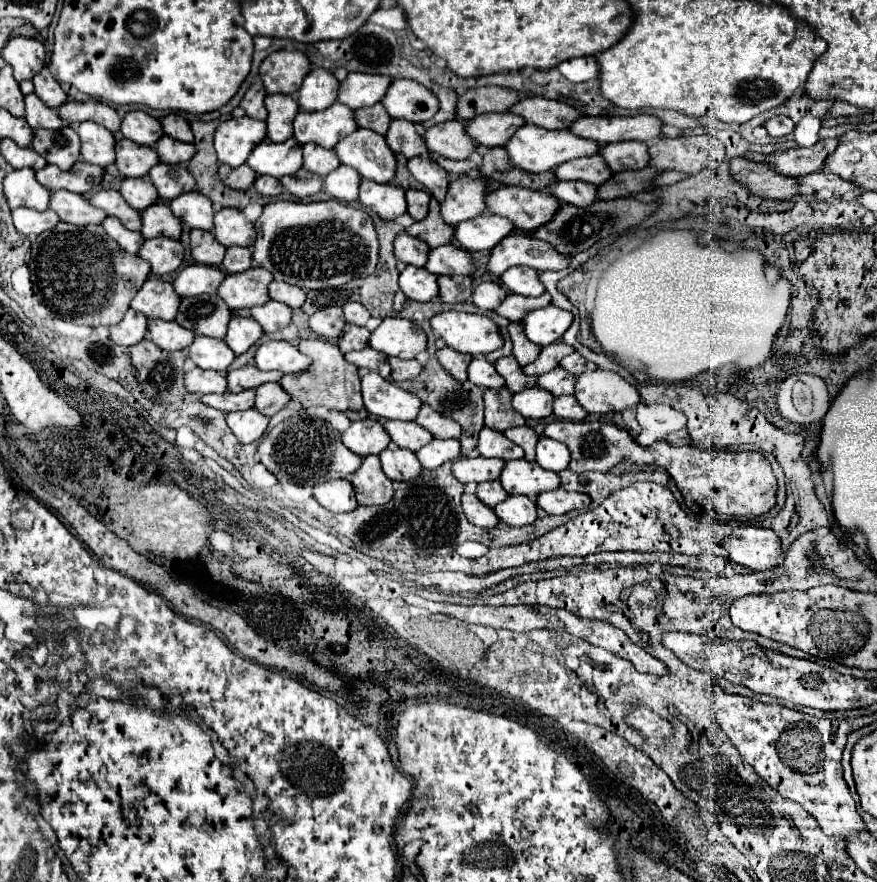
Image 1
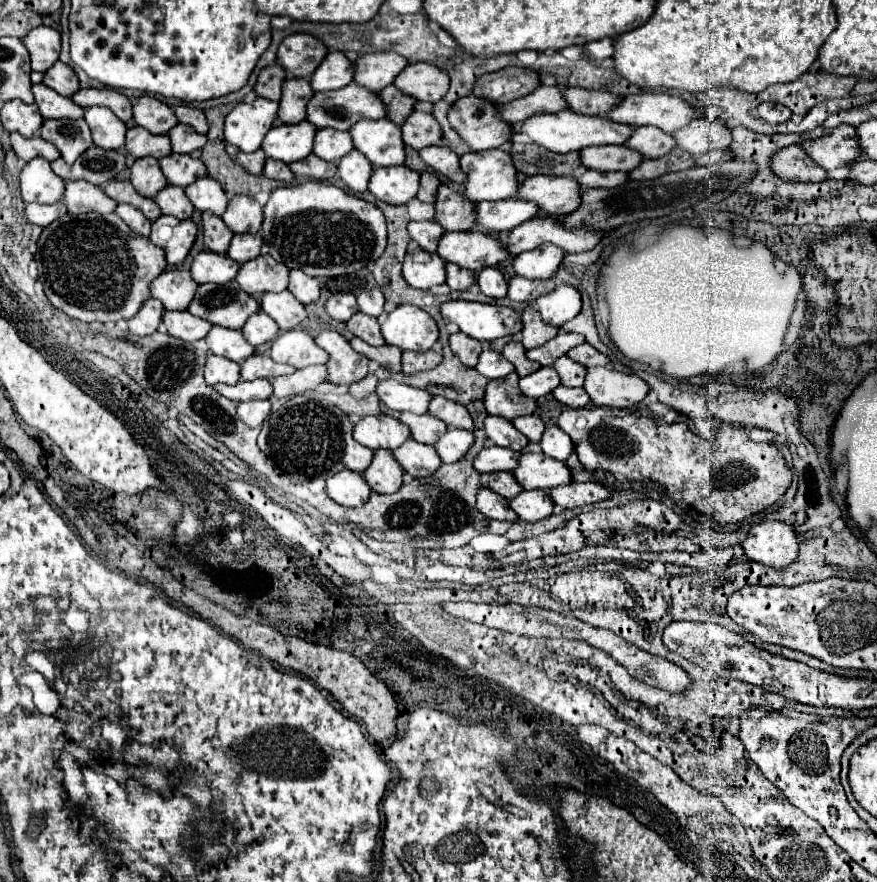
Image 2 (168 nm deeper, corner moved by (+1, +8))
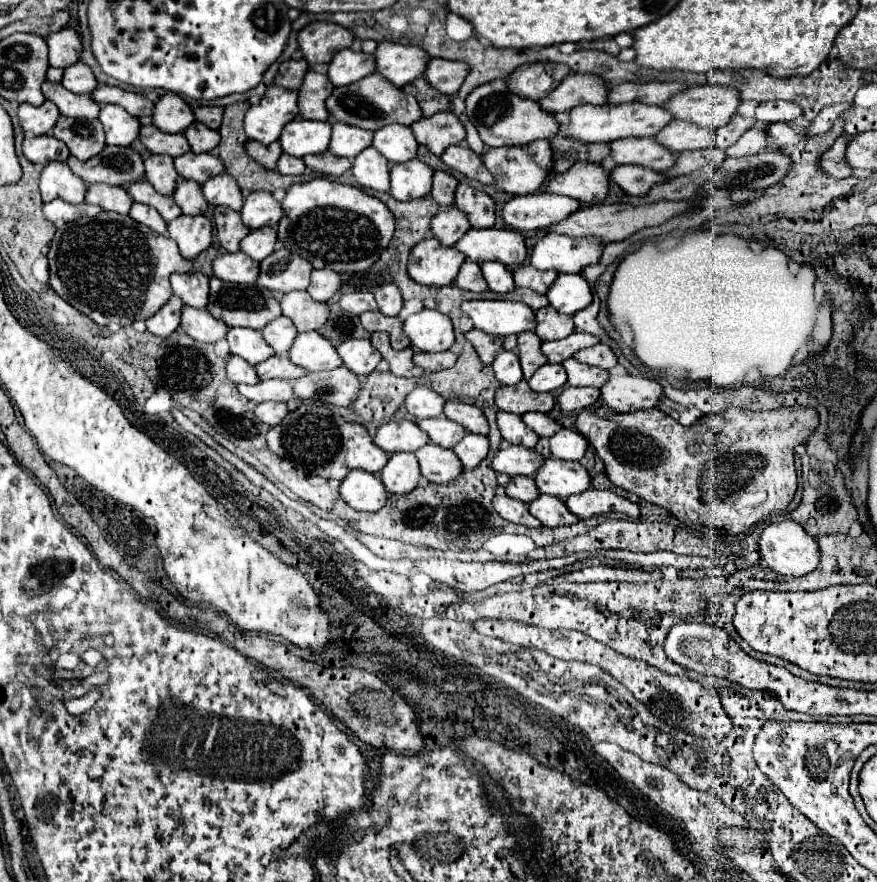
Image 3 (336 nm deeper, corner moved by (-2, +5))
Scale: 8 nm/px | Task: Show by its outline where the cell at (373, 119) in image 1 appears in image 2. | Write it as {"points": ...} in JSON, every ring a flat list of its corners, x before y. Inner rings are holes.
{"points":[[386,86,384,90,380,90,378,92,378,96,380,96,380,100,382,100,382,104,386,106,386,118,390,120,390,122,394,122,394,124,404,124,404,120,406,120,406,116,412,112,412,108,414,108,414,104,416,104,416,100,412,98,410,100,410,96,406,96,406,94,402,94,396,86]]}

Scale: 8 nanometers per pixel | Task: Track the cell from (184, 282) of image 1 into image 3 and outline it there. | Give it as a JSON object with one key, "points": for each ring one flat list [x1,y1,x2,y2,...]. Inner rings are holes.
{"points":[[243,251,225,253,213,261,213,273,223,281,253,285,259,275,259,263,249,259]]}

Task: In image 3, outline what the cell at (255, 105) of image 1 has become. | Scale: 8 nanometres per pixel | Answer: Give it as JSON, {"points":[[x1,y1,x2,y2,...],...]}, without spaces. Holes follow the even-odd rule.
{"points":[[289,59,285,63,281,63,279,67,279,73,275,77,275,83,281,85,281,87,287,87,287,89,299,89,301,83,303,83,303,77,305,73,309,71,309,63,305,63,305,59]]}

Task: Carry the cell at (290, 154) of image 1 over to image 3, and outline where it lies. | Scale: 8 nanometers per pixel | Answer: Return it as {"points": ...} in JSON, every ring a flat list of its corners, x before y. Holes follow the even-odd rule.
{"points":[[293,119,285,125,281,133,281,147,293,157,305,157,309,153,323,153,329,147,331,123,329,121,311,121,311,119]]}

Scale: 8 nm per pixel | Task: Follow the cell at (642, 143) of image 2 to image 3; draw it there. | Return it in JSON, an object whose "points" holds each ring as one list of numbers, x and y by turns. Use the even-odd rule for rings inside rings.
{"points":[[681,119,671,121,665,129,657,135,657,141,671,151,685,151,685,149,703,149,715,145,715,131,709,127,697,127,695,123,681,123]]}

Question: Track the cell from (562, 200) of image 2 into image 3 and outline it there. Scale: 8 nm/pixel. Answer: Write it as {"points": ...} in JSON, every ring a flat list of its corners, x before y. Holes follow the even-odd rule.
{"points":[[575,163,565,175,555,175,547,183,547,191,569,195,583,205,599,205,609,193,609,171,601,163]]}

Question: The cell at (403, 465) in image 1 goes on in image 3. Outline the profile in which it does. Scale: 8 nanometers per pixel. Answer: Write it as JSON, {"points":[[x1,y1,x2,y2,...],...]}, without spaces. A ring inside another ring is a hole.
{"points":[[427,443,425,447,421,447,415,457,419,461,421,475,431,483,451,483,463,471,461,461,453,453,453,449,443,449,435,443]]}

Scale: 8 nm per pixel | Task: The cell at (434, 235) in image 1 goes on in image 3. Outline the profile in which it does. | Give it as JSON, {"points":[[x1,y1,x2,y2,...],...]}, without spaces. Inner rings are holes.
{"points":[[459,183,455,195,455,207,469,215,473,227,485,229,495,225,495,201,487,193,477,191,467,183]]}

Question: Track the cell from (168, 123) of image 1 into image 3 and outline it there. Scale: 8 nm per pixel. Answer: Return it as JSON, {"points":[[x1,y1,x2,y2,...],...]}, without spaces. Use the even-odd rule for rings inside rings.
{"points":[[199,107,195,109,195,117,211,129,219,129,223,119,223,107]]}

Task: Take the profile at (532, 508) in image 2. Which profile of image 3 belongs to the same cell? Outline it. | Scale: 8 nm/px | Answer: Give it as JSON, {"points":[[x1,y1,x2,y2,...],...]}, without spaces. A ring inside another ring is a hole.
{"points":[[541,495,539,499,529,503,529,511,533,517,537,517,545,527,563,527,563,525,573,525,579,521,577,515,567,511,565,501,551,497,551,495]]}

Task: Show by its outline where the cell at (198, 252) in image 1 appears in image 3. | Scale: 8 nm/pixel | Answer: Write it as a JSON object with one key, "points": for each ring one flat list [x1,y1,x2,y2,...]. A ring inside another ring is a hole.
{"points":[[217,207,213,217,215,217,215,227,217,227,221,247,227,251,239,251,241,239,251,231,249,227,243,227,241,215,225,207]]}

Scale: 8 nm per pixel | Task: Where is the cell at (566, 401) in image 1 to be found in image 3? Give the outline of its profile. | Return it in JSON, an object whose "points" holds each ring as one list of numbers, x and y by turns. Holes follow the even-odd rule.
{"points":[[565,387,557,399,561,411,579,411,595,405,599,399,599,389,595,387]]}

